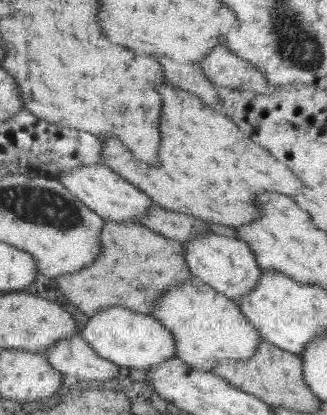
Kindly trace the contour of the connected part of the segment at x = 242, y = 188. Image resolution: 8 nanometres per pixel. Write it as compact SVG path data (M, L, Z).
M168 83L166 86L168 86L166 88L168 102L162 108L162 118L160 118L162 142L159 144L157 154L160 165L141 161L113 134L107 134L101 139L104 146L101 156L103 164L146 193L154 205L196 217L205 223L213 222L236 227L246 225L261 216L261 208L255 205L257 196L263 193L278 193L294 197L305 190L305 184L286 165L282 165L265 148L248 138L226 114L217 108L204 105L197 96Z

